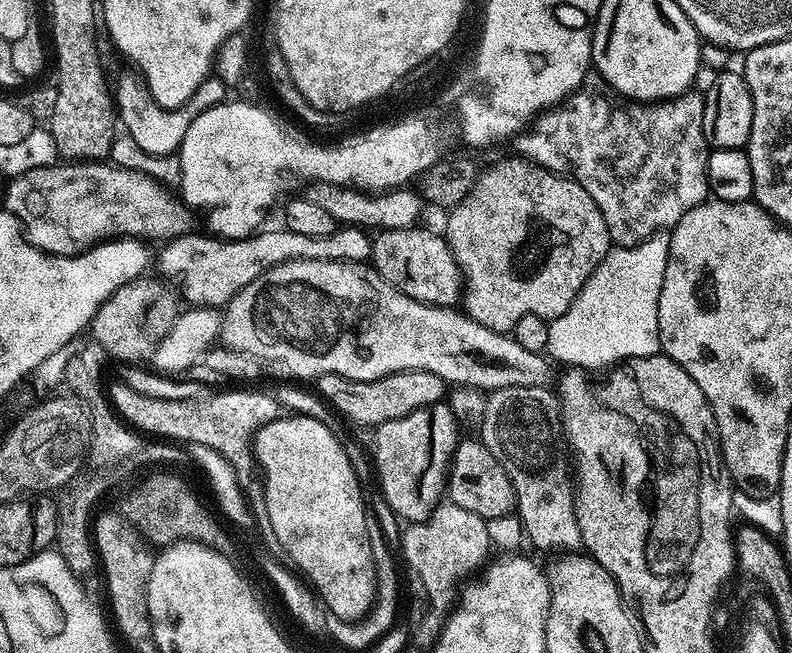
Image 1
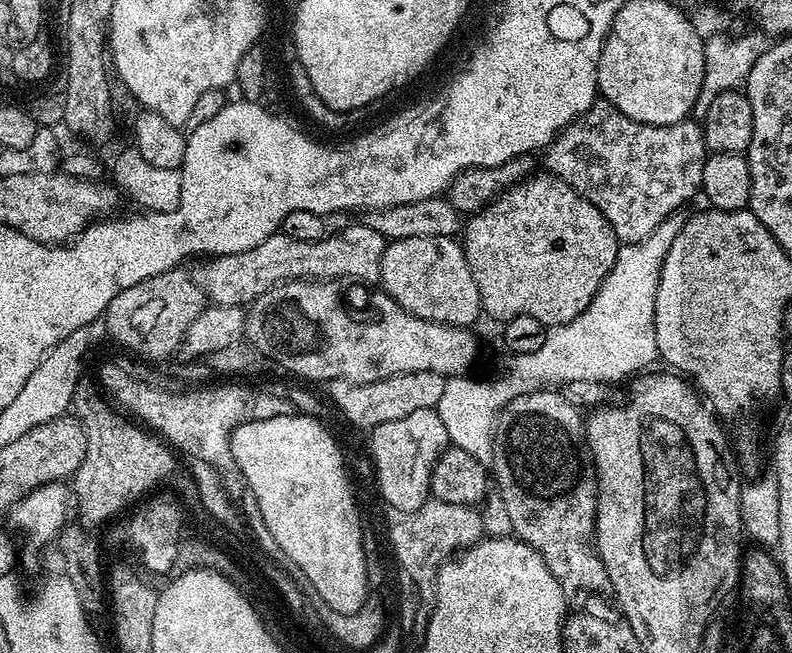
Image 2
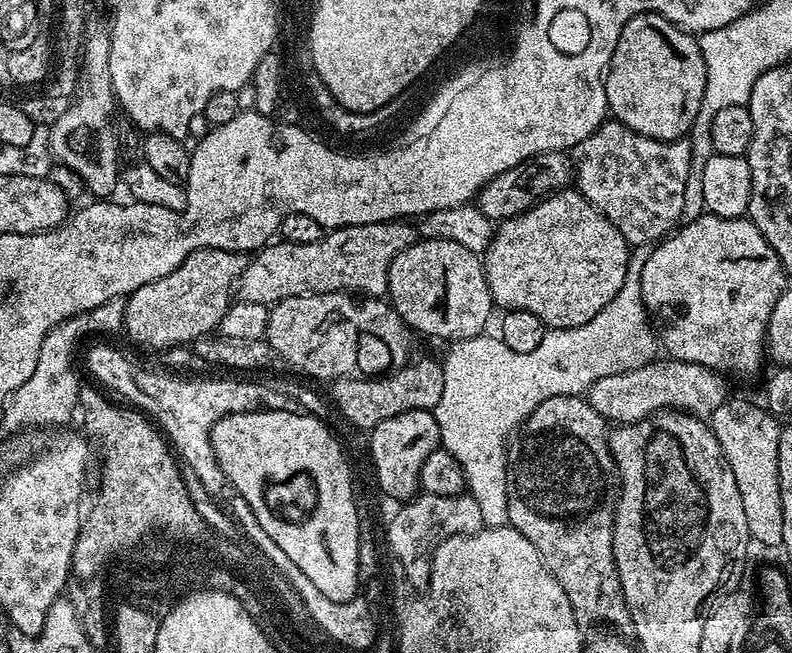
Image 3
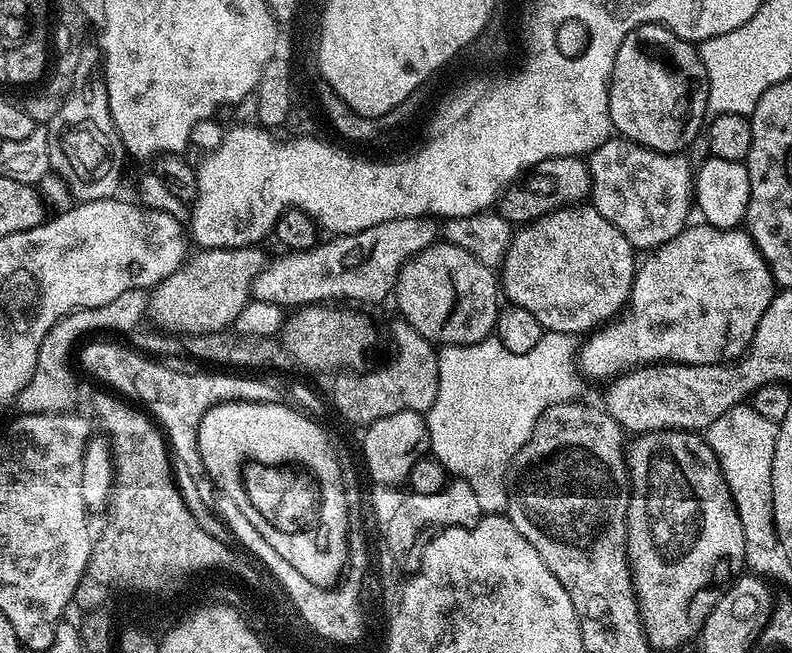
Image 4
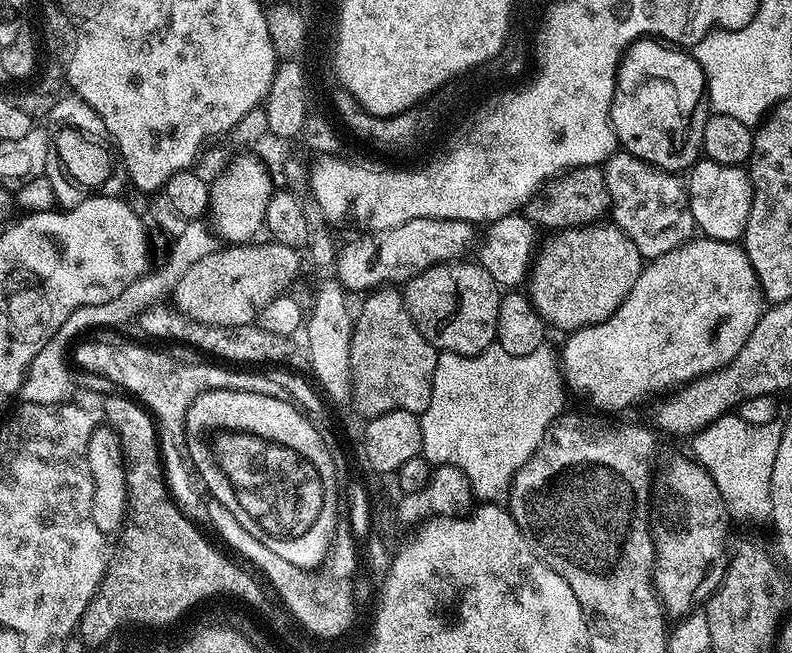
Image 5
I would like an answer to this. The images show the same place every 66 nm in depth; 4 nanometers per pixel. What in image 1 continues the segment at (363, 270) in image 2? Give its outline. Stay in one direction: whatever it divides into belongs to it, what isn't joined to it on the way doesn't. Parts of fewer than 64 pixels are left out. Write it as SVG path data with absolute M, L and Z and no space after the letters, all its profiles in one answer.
M351 226L337 227L334 234L326 238L306 238L303 234L294 234L287 230L280 232L257 231L255 234L248 236L245 240L225 240L217 238L214 240L210 236L192 236L193 234L183 234L175 237L167 245L168 248L164 254L159 256L160 268L164 272L169 272L172 276L180 276L180 286L184 290L182 296L189 305L198 308L223 309L254 278L258 278L266 270L270 270L279 264L285 264L290 260L348 260L351 264L363 264L371 257L373 237L363 228L354 228Z

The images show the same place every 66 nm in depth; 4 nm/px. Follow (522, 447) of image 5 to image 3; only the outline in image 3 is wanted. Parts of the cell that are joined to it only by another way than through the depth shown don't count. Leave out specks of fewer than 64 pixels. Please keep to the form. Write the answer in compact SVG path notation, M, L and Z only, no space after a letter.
M635 247L628 258L628 273L622 290L610 298L610 302L590 322L577 328L554 328L545 331L542 342L530 354L517 354L502 342L499 335L481 334L474 338L457 340L442 357L444 370L442 398L439 399L434 415L440 431L442 448L452 455L461 471L467 495L478 502L482 522L490 528L502 528L508 524L508 435L515 433L540 404L555 396L578 396L587 393L588 387L598 378L610 374L627 372L643 364L650 364L658 356L658 336L650 323L650 313L644 306L640 289L640 271L646 262L649 249Z

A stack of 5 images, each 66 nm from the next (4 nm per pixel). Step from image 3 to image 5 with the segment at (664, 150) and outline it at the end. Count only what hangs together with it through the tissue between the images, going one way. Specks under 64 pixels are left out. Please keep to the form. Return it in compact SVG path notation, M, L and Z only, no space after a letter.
M617 150L604 161L610 220L638 246L641 257L655 258L693 239L696 223L688 209L688 189L677 173L655 168L642 158Z

